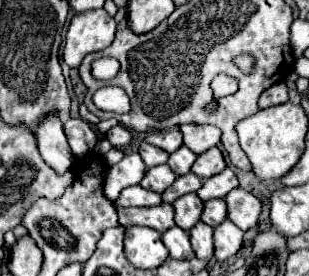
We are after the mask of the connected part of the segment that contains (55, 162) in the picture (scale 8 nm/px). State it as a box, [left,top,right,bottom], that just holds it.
[35,114,75,174]

